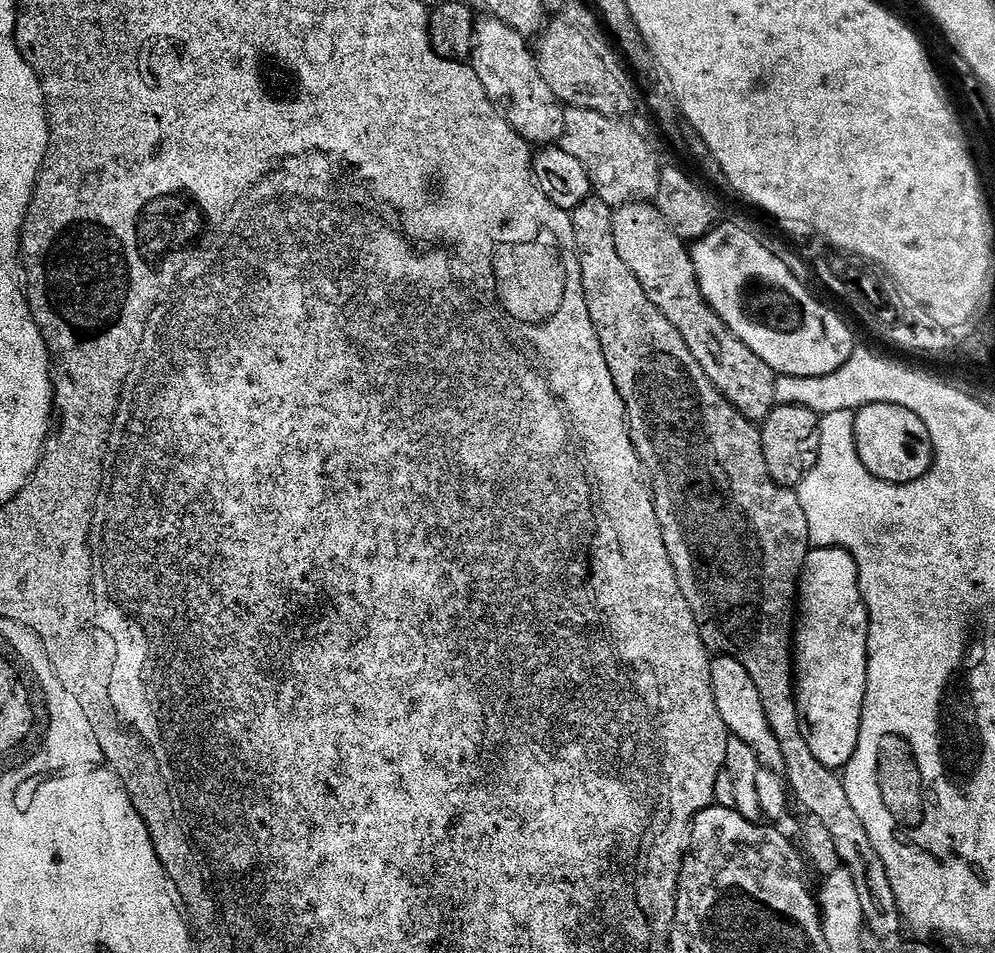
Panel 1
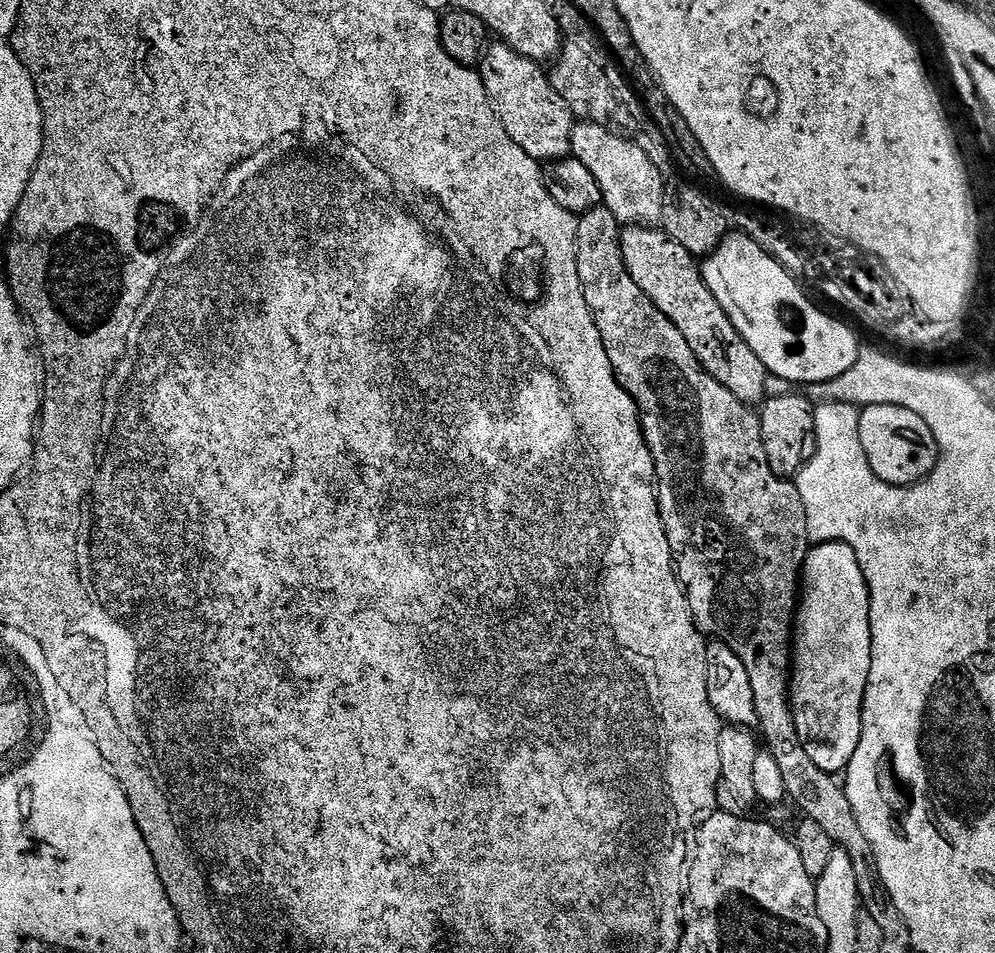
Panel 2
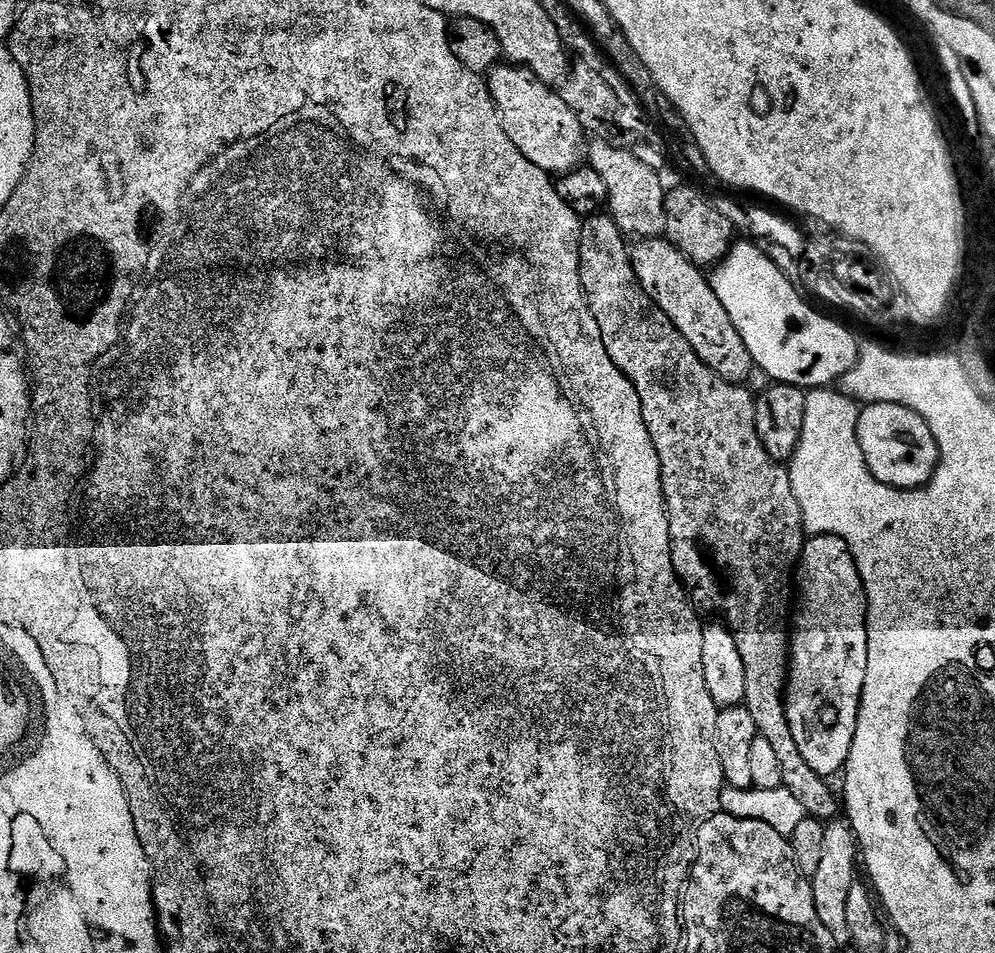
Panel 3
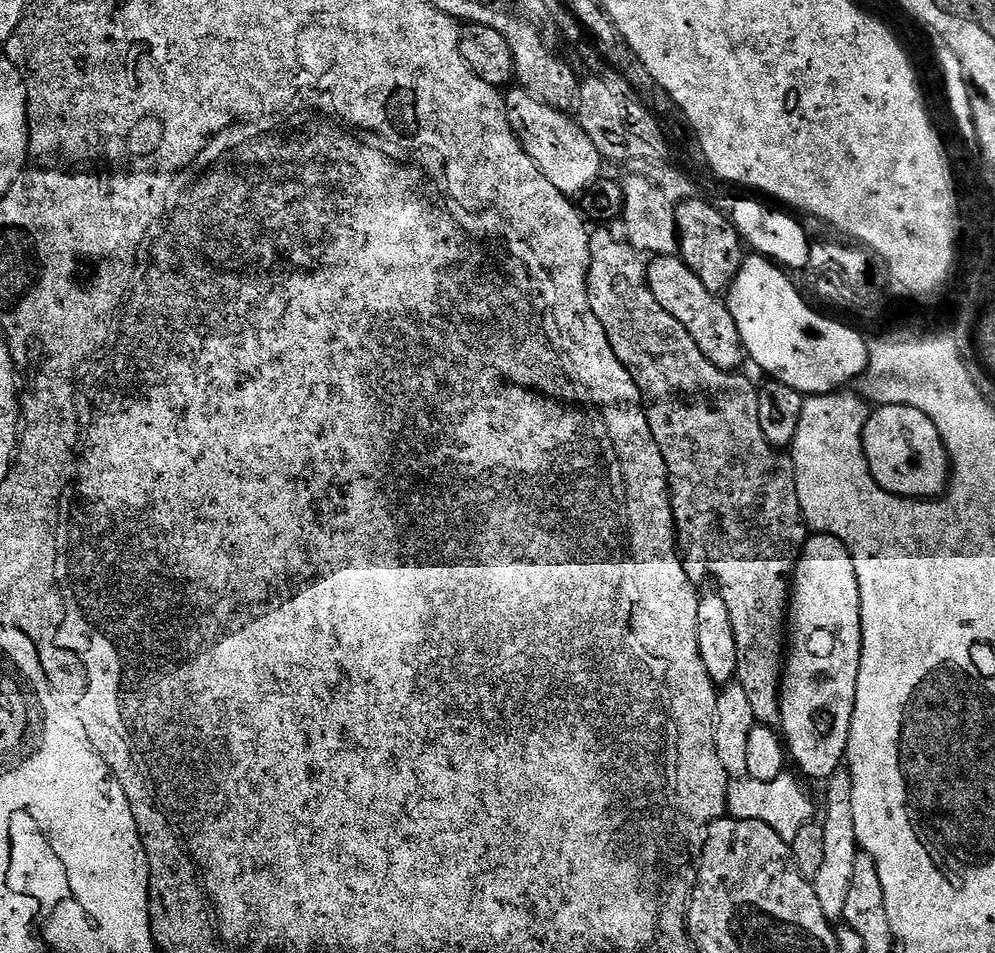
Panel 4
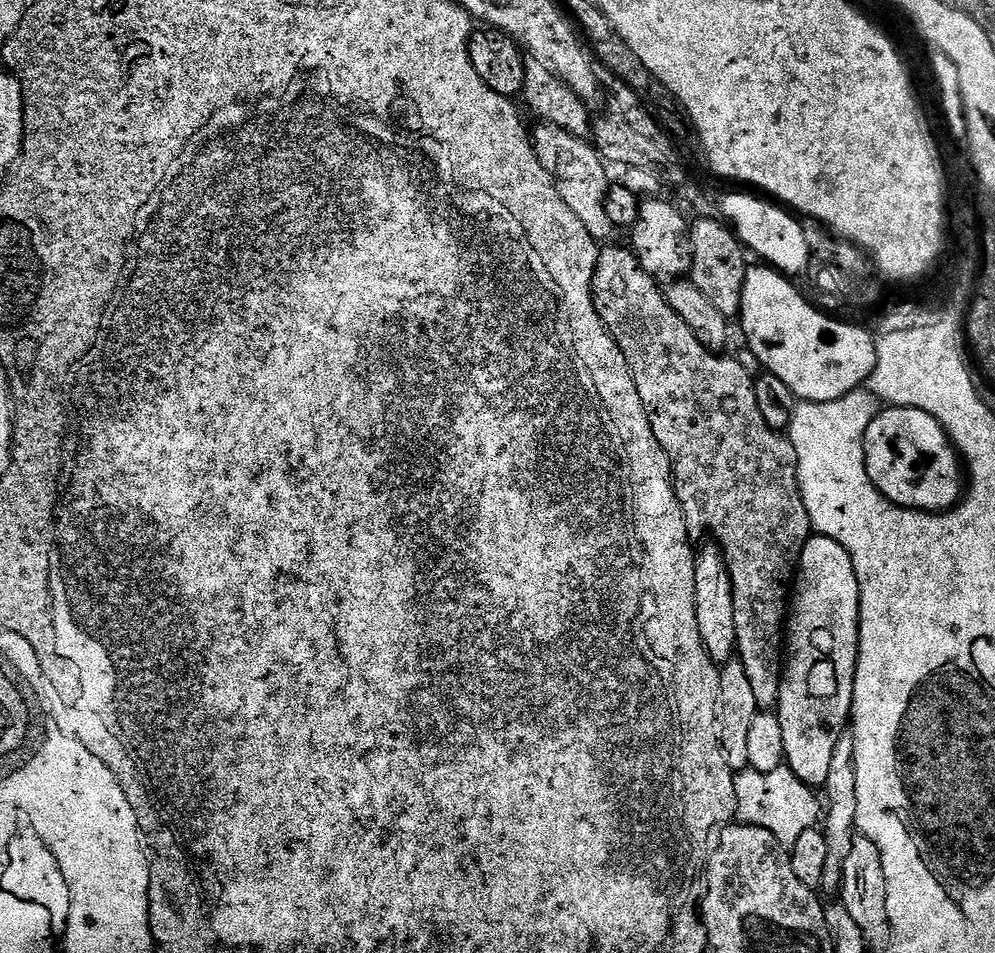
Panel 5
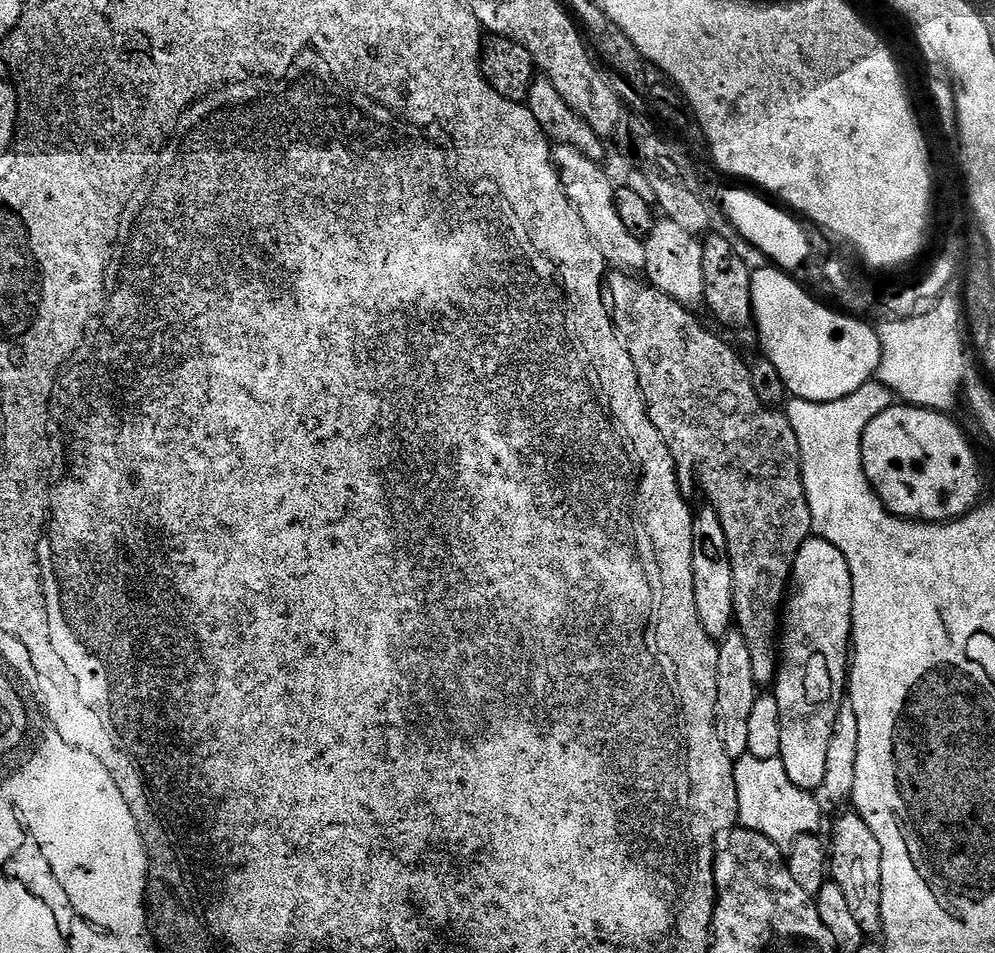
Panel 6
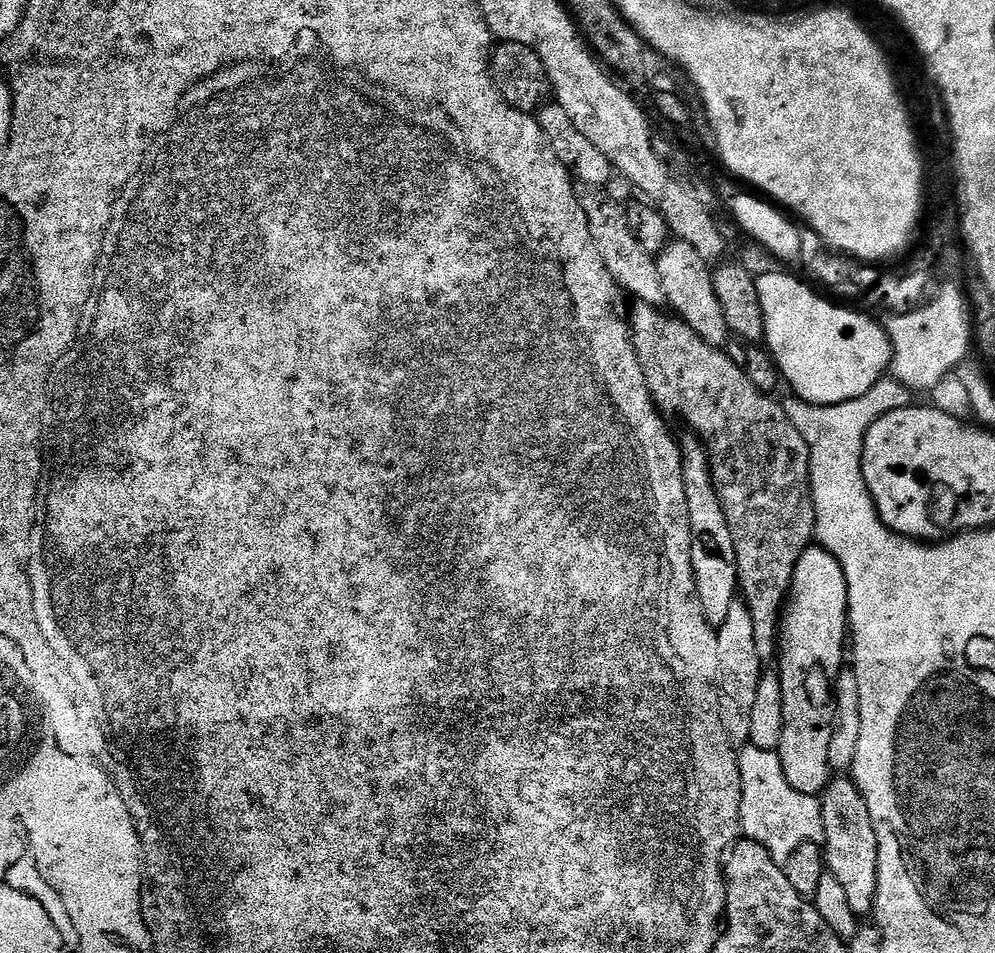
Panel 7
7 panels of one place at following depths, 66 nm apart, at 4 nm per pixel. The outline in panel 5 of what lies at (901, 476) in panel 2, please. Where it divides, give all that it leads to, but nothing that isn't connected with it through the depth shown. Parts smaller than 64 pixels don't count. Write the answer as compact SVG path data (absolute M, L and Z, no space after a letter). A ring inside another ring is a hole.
M907 406L885 407L866 430L864 457L870 482L874 482L885 500L899 508L947 512L962 499L966 488L962 461L947 430L933 416L926 414L926 410Z

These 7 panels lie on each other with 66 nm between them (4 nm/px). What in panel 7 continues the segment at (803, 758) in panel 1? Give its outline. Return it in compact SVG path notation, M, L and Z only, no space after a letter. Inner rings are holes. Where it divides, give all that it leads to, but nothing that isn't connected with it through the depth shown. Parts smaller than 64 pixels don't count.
M639 302L632 304L632 316L630 312L630 327L632 329L632 341L634 342L634 350L638 354L638 362L642 366L642 370L646 374L646 386L650 390L652 395L652 401L656 403L657 408L660 409L661 413L667 414L669 417L681 416L686 423L689 424L691 431L697 436L698 439L704 443L704 449L708 452L708 461L712 467L712 481L714 486L718 490L718 498L722 502L722 510L726 510L726 522L730 526L730 538L734 538L734 554L736 555L736 561L738 562L738 578L740 579L740 587L738 589L739 595L742 597L745 604L748 605L750 610L750 618L754 621L754 646L758 646L758 654L760 655L761 661L768 662L768 659L775 657L778 652L778 641L780 639L780 617L784 611L784 601L788 598L788 589L792 587L792 579L794 578L794 566L798 566L798 558L802 558L802 554L808 547L813 543L814 537L816 535L816 511L814 510L814 502L812 501L812 483L810 482L810 446L806 446L806 438L802 438L802 434L798 434L798 430L794 427L794 422L790 422L790 418L786 414L783 403L779 399L773 398L769 393L760 392L758 386L754 386L754 382L750 382L750 378L744 373L743 367L739 363L735 364L730 357L727 356L727 351L710 346L710 342L704 342L702 338L698 336L690 328L688 324L685 324L683 320L677 318L675 315L669 314L667 311L661 310L655 304L642 304Z

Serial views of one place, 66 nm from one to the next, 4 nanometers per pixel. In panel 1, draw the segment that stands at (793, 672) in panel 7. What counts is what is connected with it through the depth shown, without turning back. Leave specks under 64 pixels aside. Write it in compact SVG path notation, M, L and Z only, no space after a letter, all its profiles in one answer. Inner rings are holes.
M812 548L800 571L798 615L794 621L794 683L796 705L806 729L804 737L822 766L843 769L856 753L862 706L868 681L868 607L860 589L858 566L841 548Z

